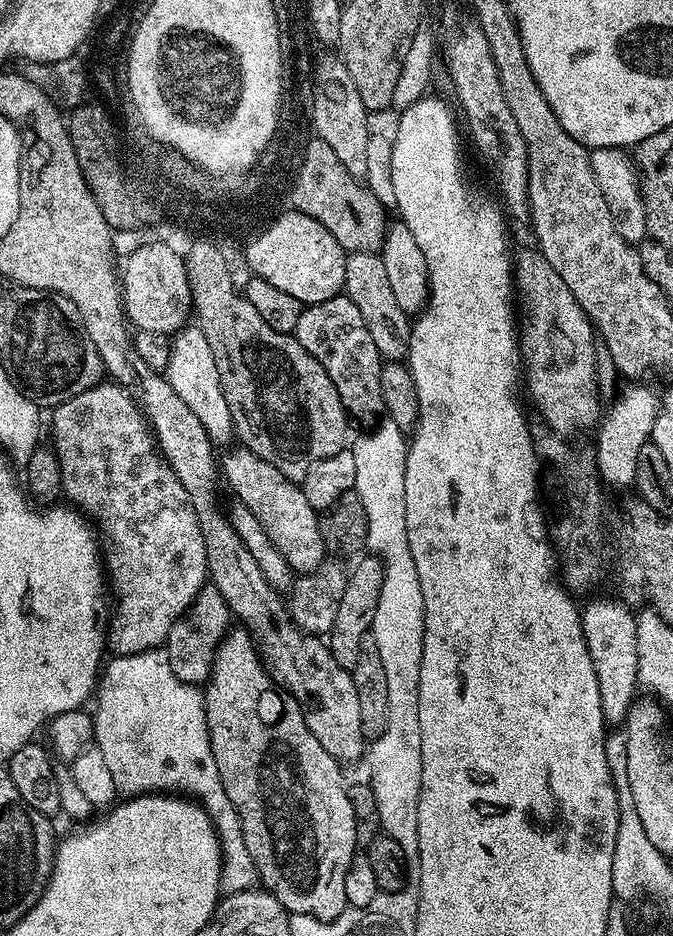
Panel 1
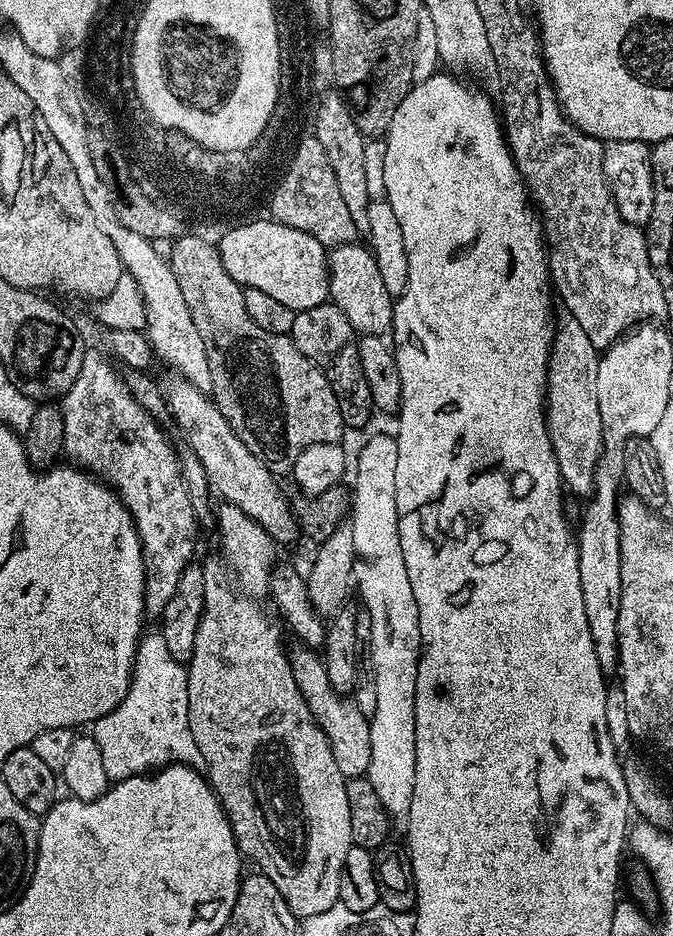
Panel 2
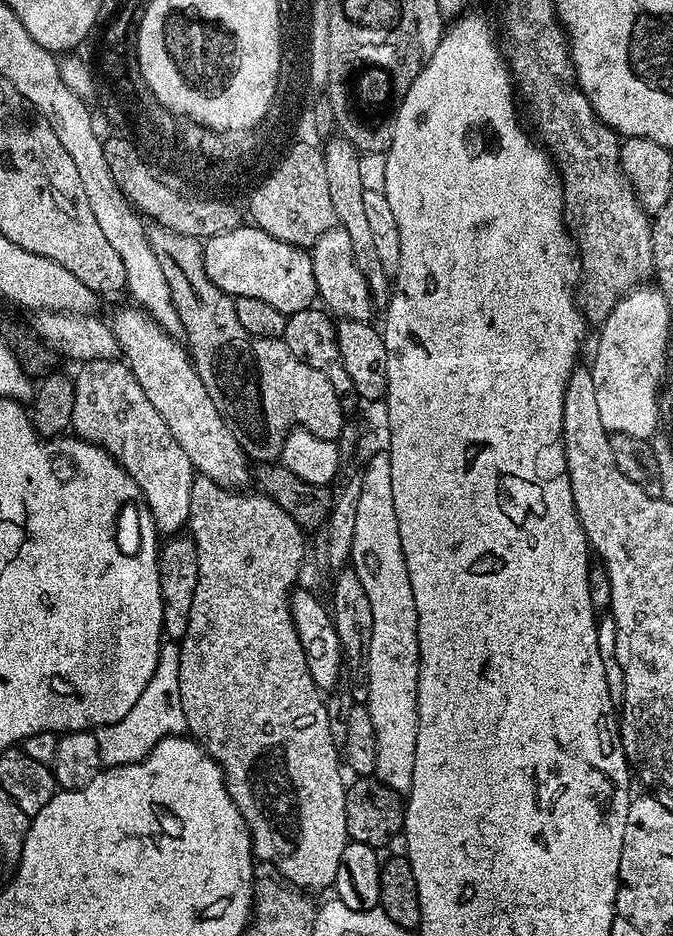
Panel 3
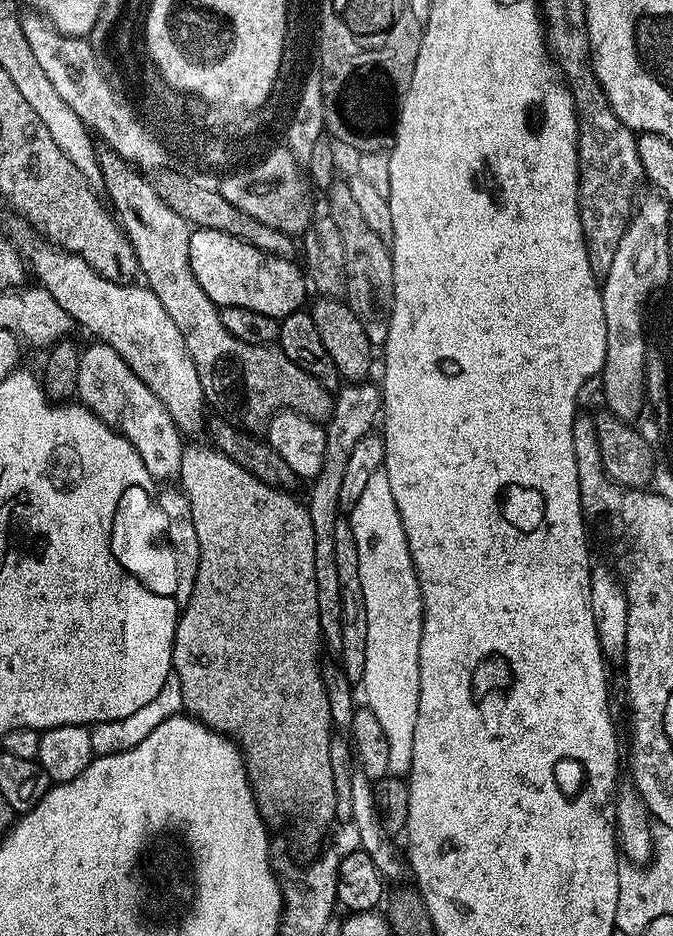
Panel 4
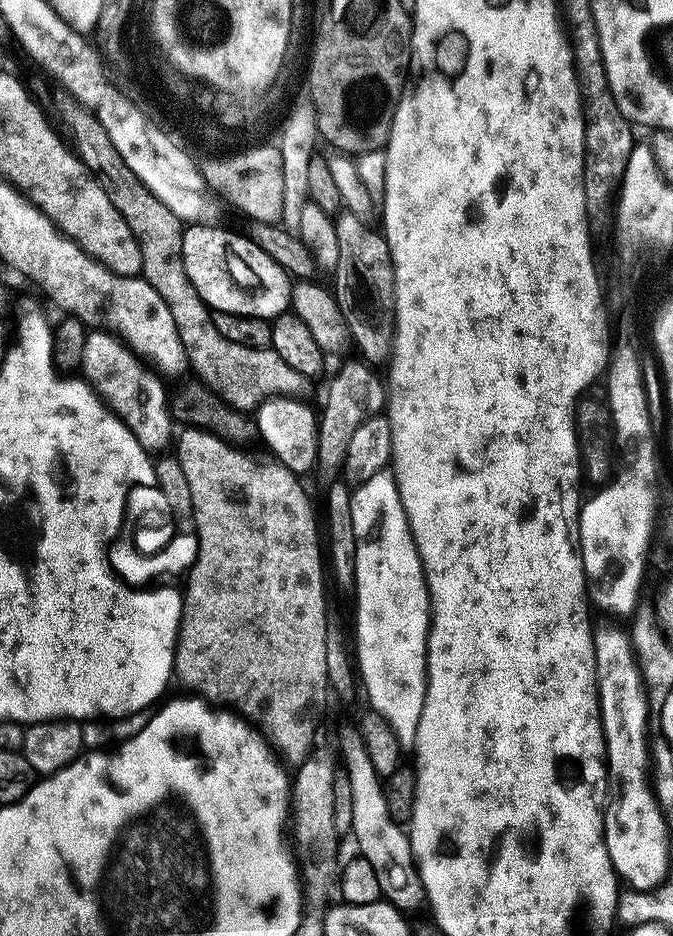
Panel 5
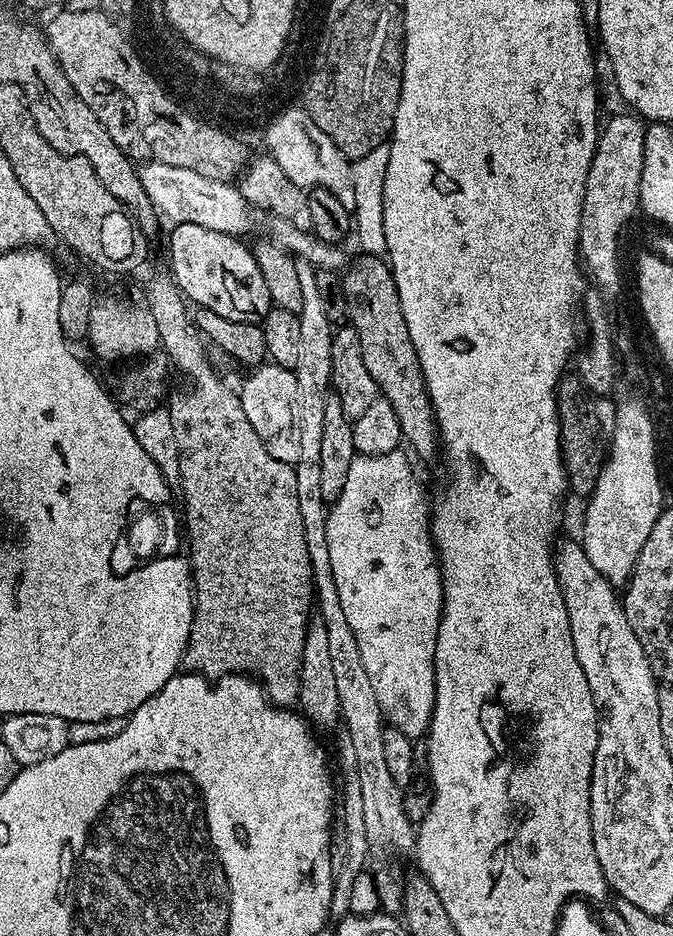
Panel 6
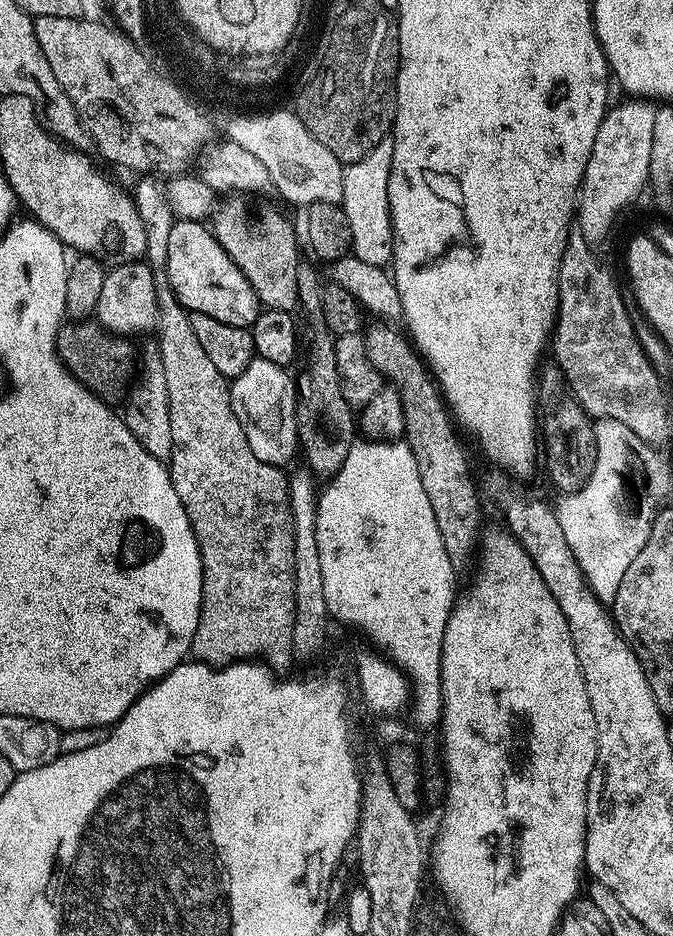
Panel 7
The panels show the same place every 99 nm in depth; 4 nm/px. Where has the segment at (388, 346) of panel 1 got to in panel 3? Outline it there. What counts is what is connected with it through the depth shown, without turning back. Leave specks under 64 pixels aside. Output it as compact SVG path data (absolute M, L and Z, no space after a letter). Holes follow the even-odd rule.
M333 226L329 232L319 236L311 244L310 255L314 266L316 294L322 301L323 307L345 320L371 321L374 307L372 292L368 288L362 270L358 270L358 262L354 258L354 246L350 246L350 234L346 234L346 230L342 227Z

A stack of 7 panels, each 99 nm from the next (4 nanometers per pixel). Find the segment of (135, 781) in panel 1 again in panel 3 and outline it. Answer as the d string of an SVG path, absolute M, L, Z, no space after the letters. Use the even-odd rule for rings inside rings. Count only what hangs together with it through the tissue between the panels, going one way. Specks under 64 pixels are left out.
M176 642L161 643L158 654L158 666L146 686L142 696L130 714L113 724L101 724L95 729L98 742L98 754L101 765L116 768L120 764L133 764L145 760L152 752L152 747L168 736L183 736L186 732L186 718L182 714L182 698L178 690L178 662L180 645Z

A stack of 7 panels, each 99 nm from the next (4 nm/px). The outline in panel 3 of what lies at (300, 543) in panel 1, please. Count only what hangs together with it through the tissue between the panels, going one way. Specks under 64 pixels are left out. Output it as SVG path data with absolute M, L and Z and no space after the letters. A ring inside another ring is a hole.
M131 307L111 318L110 325L128 369L138 378L138 386L142 386L146 398L150 398L150 406L162 414L162 422L166 422L170 434L174 434L178 446L186 450L186 458L190 458L199 475L224 488L243 489L247 485L244 483L250 480L249 457L236 439L231 423L225 420L218 406L214 406L210 394L206 394L206 386L188 350L177 337L160 328L143 308Z

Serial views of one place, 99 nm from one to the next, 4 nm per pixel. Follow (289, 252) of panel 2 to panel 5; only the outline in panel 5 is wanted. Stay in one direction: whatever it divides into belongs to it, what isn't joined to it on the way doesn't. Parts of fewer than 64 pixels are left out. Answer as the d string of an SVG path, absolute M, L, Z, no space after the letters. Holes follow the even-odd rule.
M189 223L182 238L182 258L186 274L209 309L253 316L269 322L289 311L290 276L255 239L239 236L228 228L212 224Z

